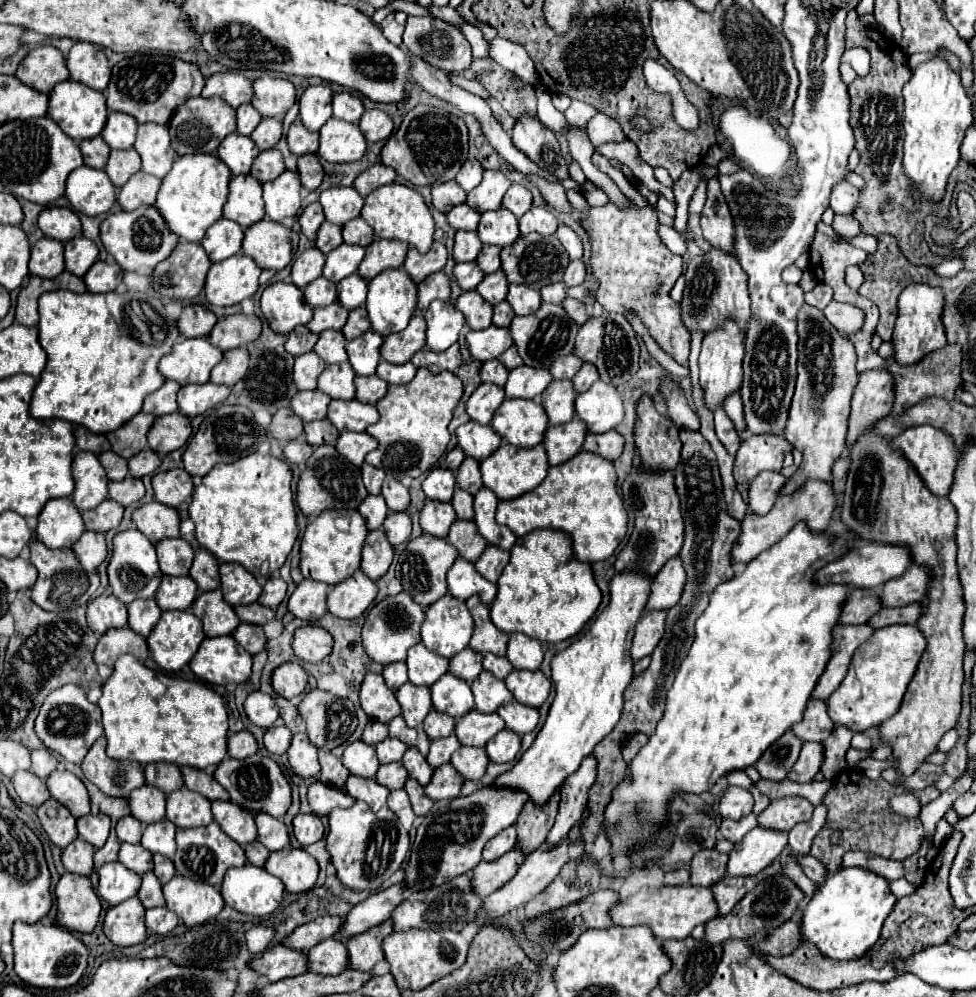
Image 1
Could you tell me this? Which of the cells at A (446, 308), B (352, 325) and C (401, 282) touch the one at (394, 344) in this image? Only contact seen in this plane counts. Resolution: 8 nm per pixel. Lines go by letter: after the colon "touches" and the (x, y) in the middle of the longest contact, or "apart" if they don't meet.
A: touches (425, 331)
B: apart
C: touches (402, 329)

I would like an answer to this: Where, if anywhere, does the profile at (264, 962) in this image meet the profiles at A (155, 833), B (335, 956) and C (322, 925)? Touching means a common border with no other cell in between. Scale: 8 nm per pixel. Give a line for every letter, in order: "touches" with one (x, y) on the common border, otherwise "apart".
A: apart
B: touches (307, 961)
C: touches (294, 948)

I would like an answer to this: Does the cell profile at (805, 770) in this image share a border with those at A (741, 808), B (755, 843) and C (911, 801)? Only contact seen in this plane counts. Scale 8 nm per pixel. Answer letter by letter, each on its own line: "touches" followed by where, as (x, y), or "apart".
A: apart
B: apart
C: apart

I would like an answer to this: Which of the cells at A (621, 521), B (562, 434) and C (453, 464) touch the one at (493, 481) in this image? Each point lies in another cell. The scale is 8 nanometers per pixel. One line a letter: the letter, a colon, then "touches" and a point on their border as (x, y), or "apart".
A: touches (529, 490)
B: touches (545, 453)
C: apart

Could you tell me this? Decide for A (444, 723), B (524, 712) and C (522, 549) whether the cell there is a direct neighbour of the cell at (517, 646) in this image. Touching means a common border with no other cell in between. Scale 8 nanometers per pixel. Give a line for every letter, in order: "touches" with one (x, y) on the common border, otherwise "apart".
A: apart
B: apart
C: touches (528, 636)

